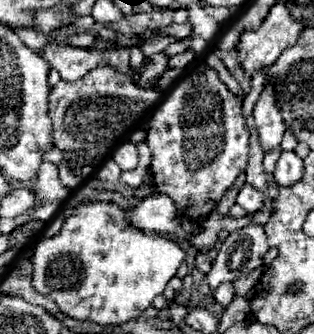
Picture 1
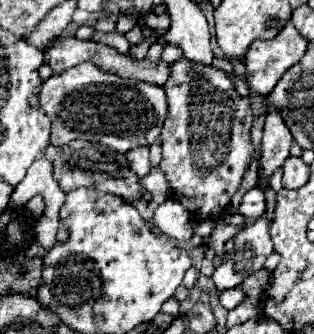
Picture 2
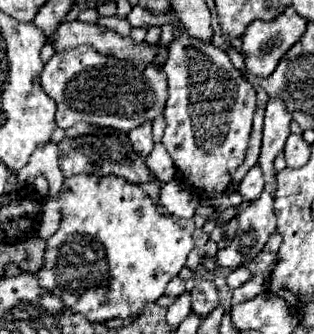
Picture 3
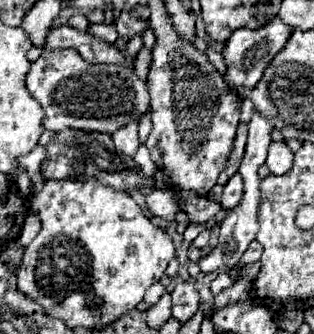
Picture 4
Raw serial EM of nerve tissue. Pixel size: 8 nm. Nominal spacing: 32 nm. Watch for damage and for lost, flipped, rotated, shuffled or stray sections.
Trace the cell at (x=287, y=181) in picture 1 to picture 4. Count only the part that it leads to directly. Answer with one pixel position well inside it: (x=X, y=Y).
(x=280, y=160)

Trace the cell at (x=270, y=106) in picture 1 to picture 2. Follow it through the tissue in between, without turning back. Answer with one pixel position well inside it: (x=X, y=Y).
(x=277, y=140)

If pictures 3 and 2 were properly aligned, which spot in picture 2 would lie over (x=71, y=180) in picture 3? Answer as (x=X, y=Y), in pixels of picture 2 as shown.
(x=68, y=198)

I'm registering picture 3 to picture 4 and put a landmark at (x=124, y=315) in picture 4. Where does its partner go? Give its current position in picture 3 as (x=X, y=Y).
(x=144, y=310)

